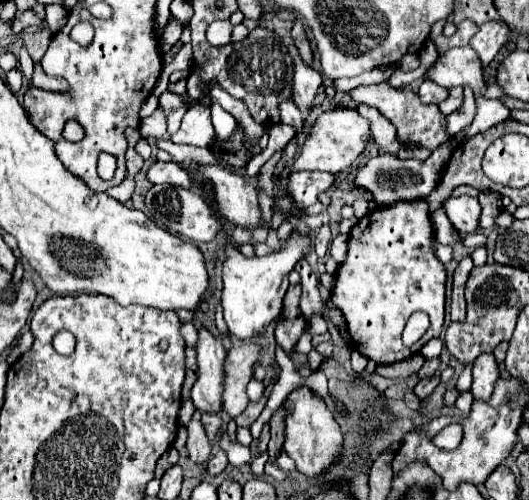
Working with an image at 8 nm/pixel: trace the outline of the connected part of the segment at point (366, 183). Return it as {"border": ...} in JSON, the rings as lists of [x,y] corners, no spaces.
{"border":[[[447,141],[447,143],[439,145],[427,161],[417,161],[417,159],[403,161],[399,157],[383,155],[383,153],[377,155],[377,157],[371,157],[367,161],[367,165],[357,173],[355,183],[369,189],[375,195],[375,201],[377,201],[379,207],[391,205],[397,199],[403,199],[403,201],[425,199],[437,187],[437,181],[441,181],[441,173],[445,173],[445,165],[451,157],[451,145],[449,143],[453,143],[453,141]]]}

